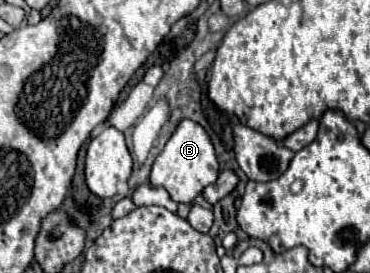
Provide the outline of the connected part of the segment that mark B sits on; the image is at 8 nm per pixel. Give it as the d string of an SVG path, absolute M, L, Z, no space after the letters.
M182 119L172 137L168 139L168 143L164 145L164 149L154 159L150 185L164 187L176 203L192 203L194 197L198 197L206 185L212 185L216 181L216 177L218 159L208 131L192 119Z

